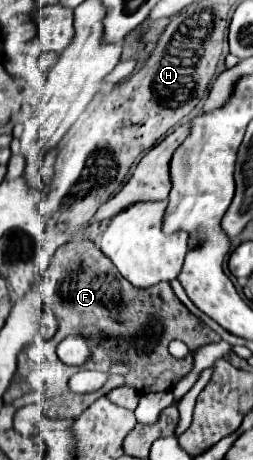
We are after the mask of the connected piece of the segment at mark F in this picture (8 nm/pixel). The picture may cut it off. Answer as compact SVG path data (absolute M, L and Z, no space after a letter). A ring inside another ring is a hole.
M84 237L64 243L54 253L46 277L48 289L44 291L44 303L54 309L60 329L52 339L36 341L32 347L50 353L50 373L44 379L44 399L40 403L50 419L76 419L98 397L120 385L134 387L138 393L168 391L192 369L192 351L196 351L200 345L220 341L216 331L212 331L204 321L200 321L182 305L170 283L158 283L150 289L136 289L118 273L114 263L102 255L100 247L92 239ZM72 333L82 333L90 341L92 357L84 367L68 367L54 355L56 345ZM172 339L180 339L188 345L190 353L184 359L176 359L168 353L168 343ZM112 361L128 363L130 373L108 375L108 381L102 385L102 389L94 393L82 395L68 389L68 381L74 375L74 369L102 369L108 373Z

